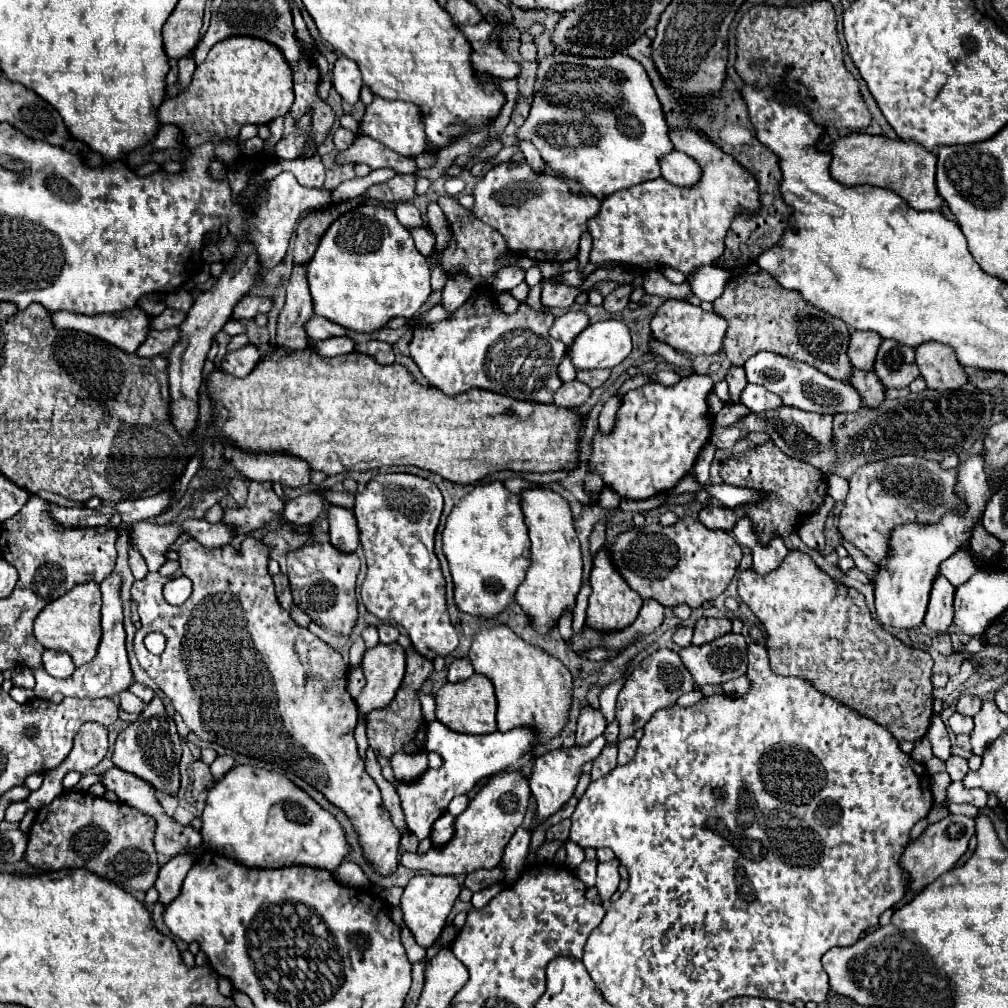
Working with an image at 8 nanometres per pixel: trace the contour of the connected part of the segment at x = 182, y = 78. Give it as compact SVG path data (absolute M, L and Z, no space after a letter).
M186 56L186 58L182 58L182 60L178 62L178 90L180 90L180 92L188 88L194 70L196 70L196 64L192 64L192 58L190 58L190 56Z

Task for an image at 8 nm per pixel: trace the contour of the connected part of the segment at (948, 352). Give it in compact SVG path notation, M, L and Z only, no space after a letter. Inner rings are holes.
M924 342L916 346L916 364L928 388L958 390L968 382L956 352L940 342Z

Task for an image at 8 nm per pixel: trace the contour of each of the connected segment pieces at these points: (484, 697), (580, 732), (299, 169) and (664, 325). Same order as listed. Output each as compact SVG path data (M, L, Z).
M474 674L464 682L448 682L436 692L436 718L456 732L488 734L496 732L496 696L494 686L486 676Z
M586 708L586 710L582 710L582 714L578 718L578 730L576 730L576 742L574 744L576 746L590 744L604 730L606 730L604 716L600 712L596 712L594 708Z
M314 154L306 160L276 160L264 168L264 176L276 176L282 170L292 172L302 186L322 188L324 184L324 166L320 162L320 154Z
M664 300L662 306L652 316L652 334L660 340L670 344L678 352L688 354L714 354L722 348L722 338L726 332L726 322L722 316L714 312L704 312L700 306L694 306L692 302L680 302L680 300Z

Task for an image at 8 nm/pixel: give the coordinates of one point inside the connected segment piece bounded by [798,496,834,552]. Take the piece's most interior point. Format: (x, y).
(811, 533)

